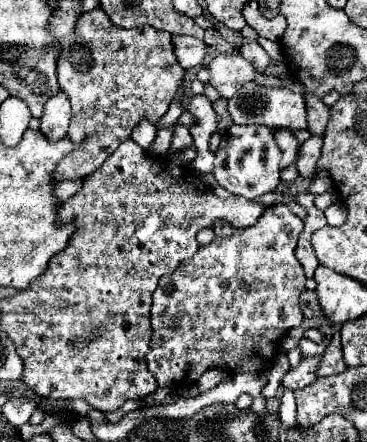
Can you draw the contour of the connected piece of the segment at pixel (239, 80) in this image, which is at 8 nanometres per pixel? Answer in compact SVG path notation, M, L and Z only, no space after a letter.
M241 53L217 55L209 65L209 73L209 85L215 87L225 99L231 99L245 83L253 81L253 69Z

